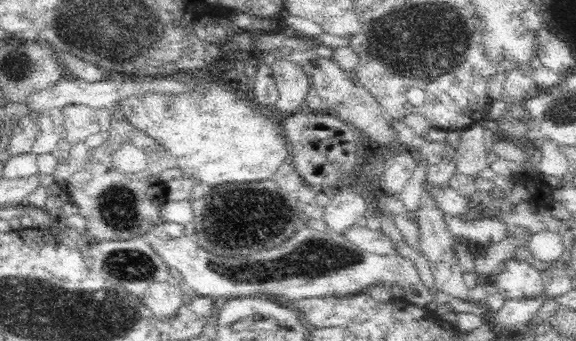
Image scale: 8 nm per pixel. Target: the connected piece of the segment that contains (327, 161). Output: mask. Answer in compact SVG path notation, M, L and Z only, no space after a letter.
M302 111L289 114L283 120L283 135L290 154L290 166L308 186L335 186L337 180L351 173L366 157L366 144L360 132L334 114Z

